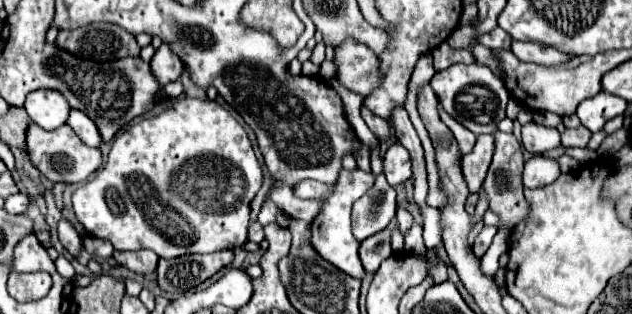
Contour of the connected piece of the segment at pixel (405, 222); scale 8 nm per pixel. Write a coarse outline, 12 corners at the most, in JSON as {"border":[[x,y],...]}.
{"border":[[398,207],[396,219],[400,225],[400,233],[406,235],[406,231],[414,225],[412,215]]}

